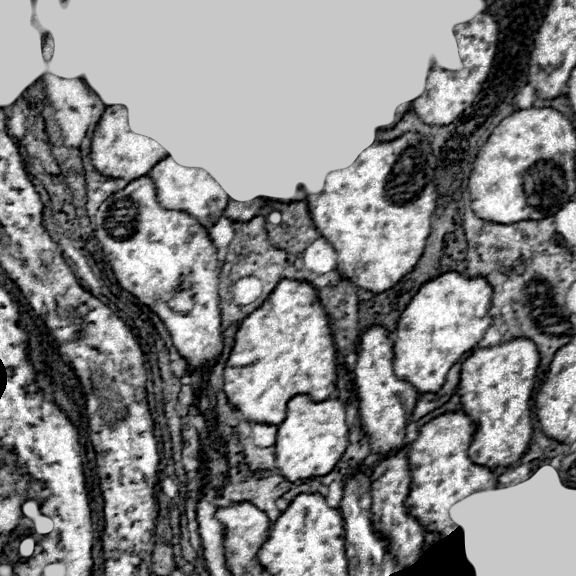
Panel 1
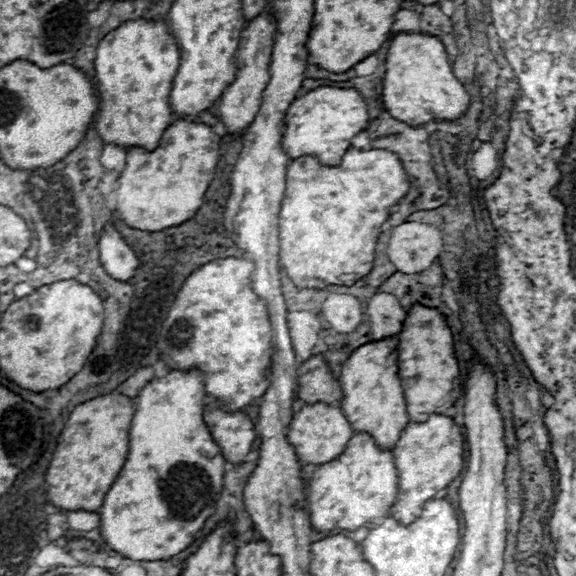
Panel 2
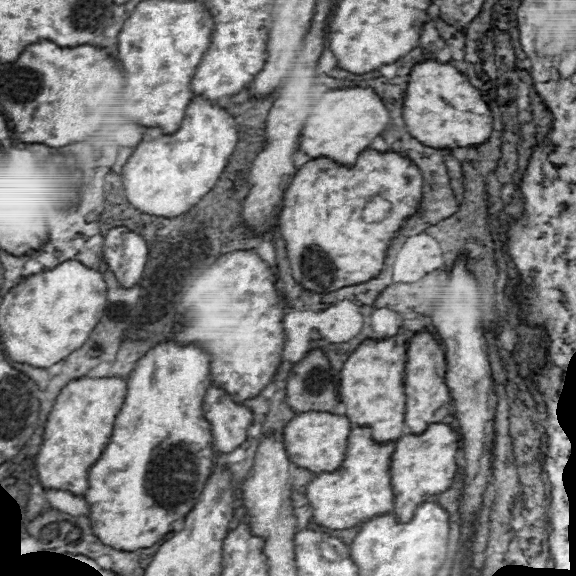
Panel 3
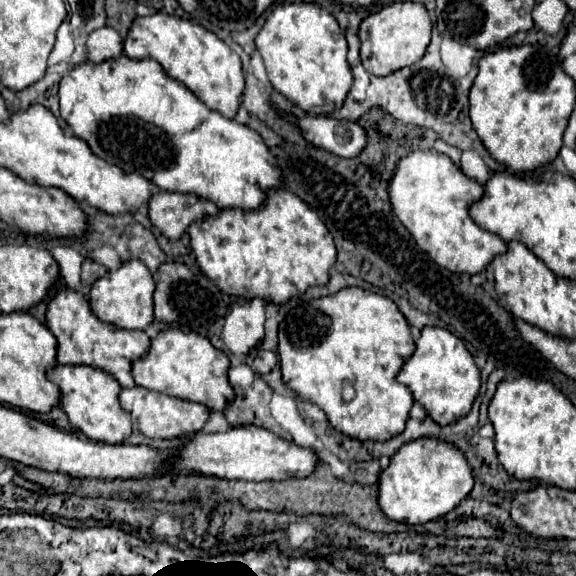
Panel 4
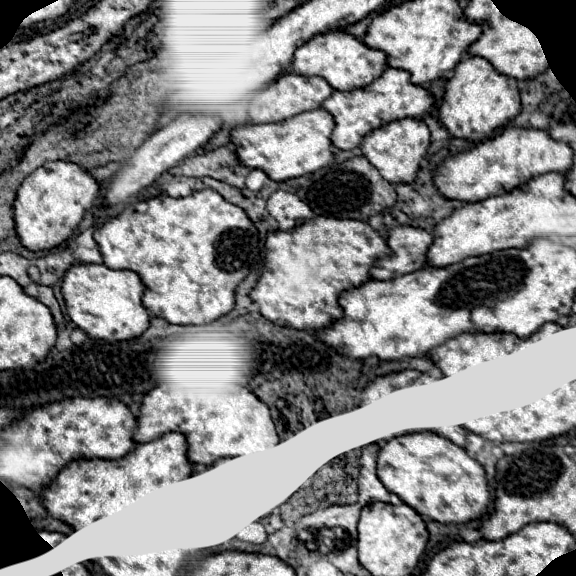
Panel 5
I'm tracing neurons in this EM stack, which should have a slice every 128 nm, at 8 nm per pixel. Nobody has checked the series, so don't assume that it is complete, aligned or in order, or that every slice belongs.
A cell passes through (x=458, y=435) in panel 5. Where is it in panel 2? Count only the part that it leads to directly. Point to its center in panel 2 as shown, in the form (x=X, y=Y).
(x=116, y=257)

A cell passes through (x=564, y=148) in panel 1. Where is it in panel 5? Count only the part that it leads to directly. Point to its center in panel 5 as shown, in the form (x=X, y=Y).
(x=431, y=474)

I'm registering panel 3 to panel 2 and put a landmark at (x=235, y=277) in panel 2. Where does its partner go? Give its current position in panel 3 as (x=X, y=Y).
(x=236, y=273)

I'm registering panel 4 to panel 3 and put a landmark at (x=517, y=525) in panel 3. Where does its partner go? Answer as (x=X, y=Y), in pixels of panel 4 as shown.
(x=14, y=471)

